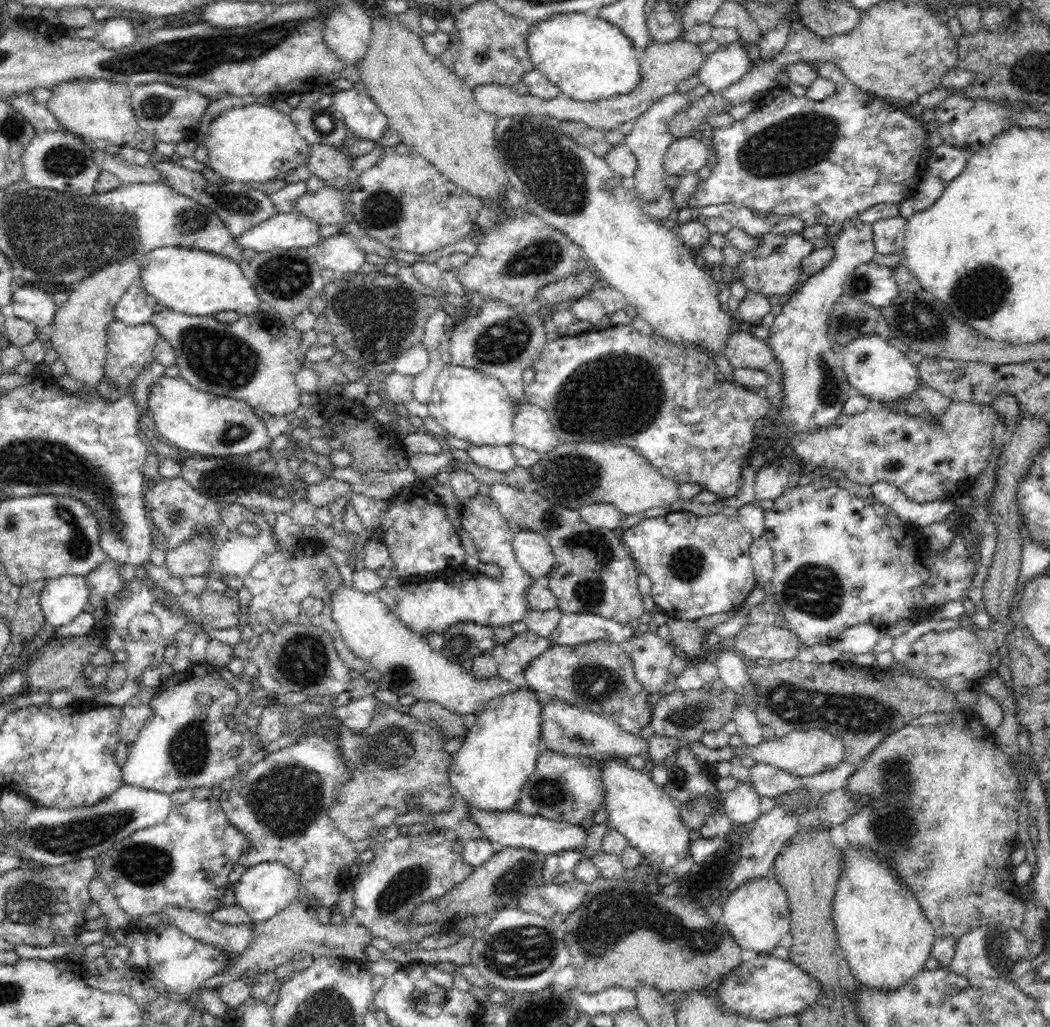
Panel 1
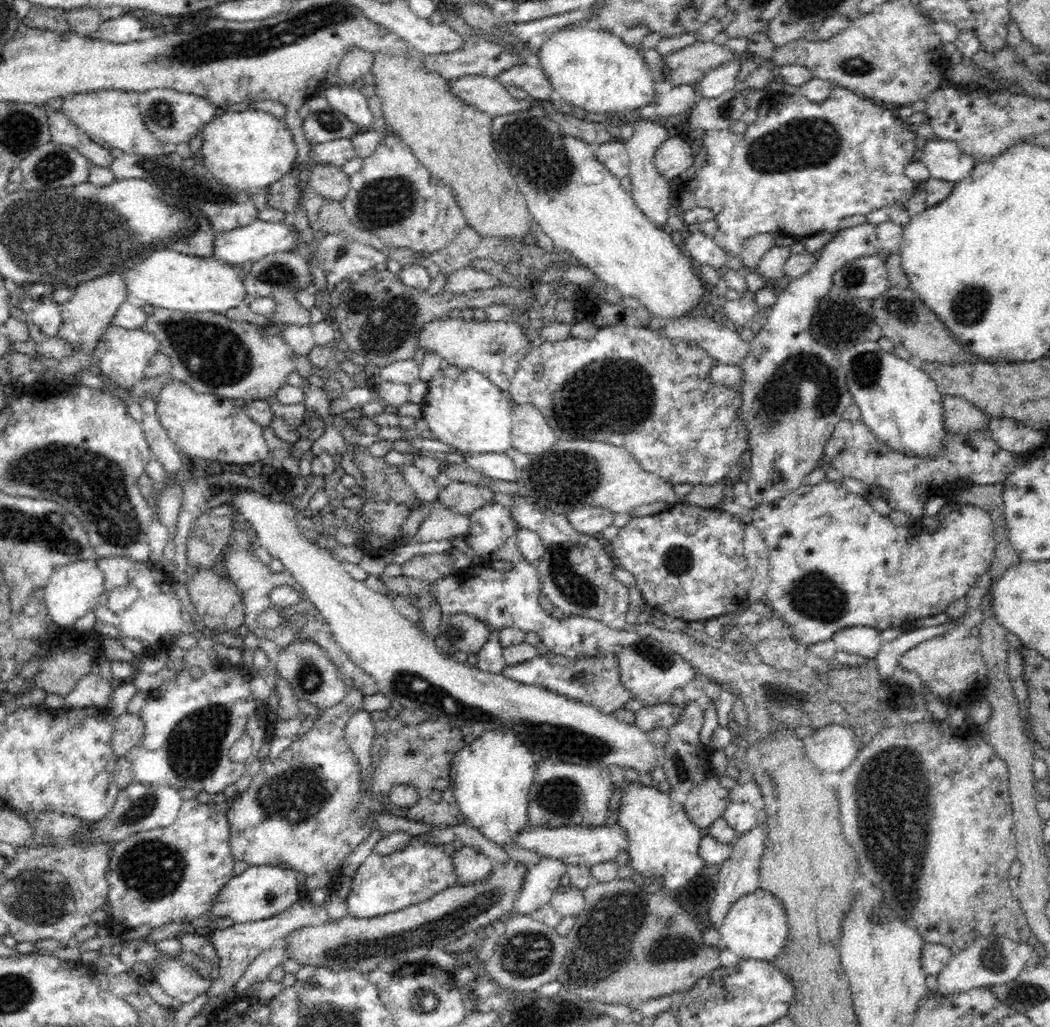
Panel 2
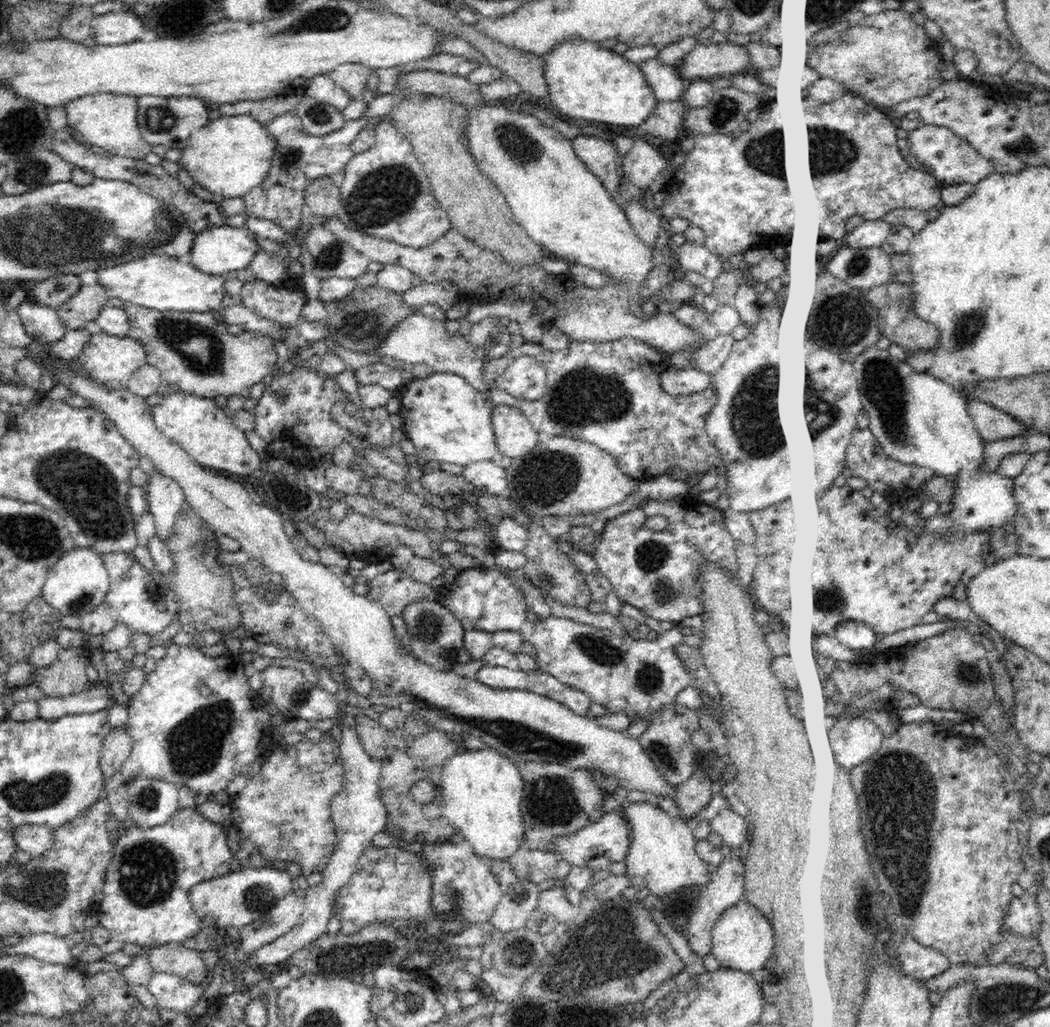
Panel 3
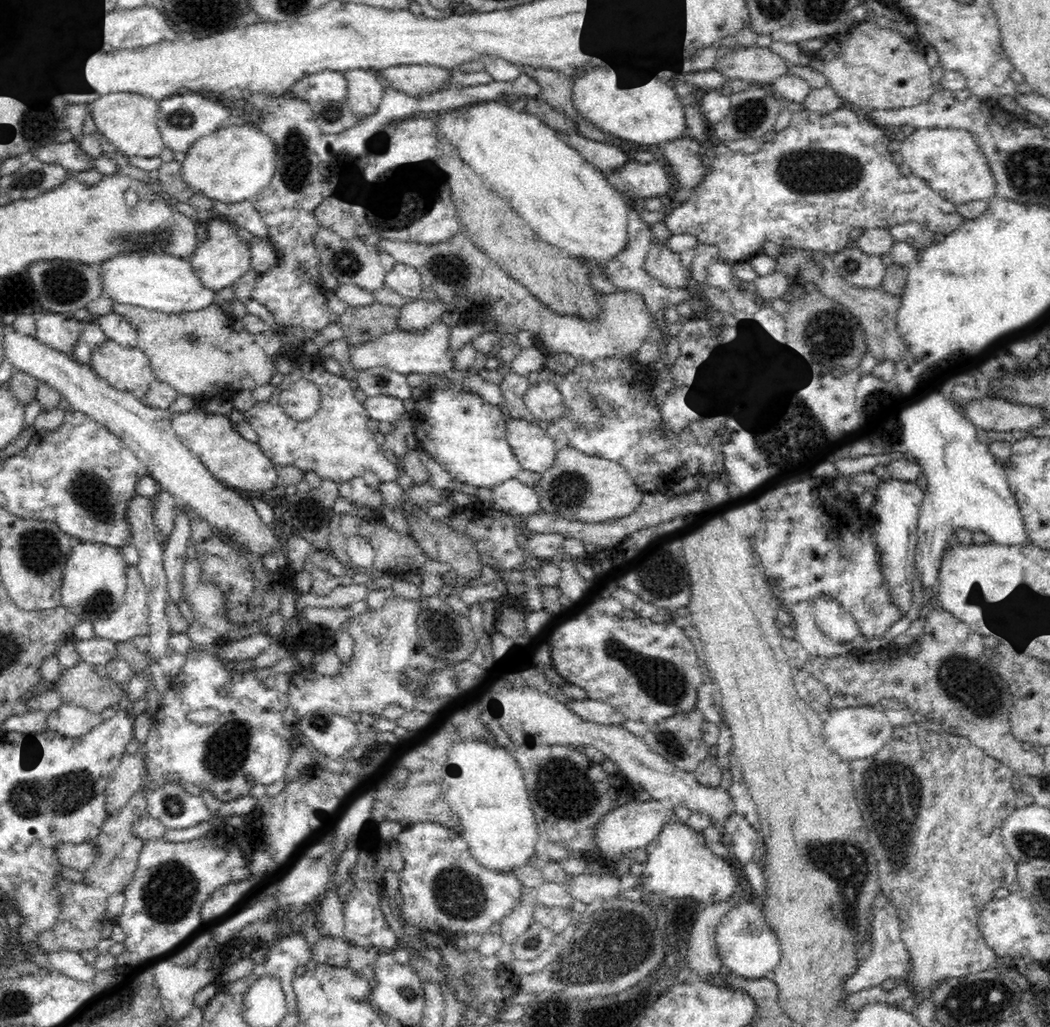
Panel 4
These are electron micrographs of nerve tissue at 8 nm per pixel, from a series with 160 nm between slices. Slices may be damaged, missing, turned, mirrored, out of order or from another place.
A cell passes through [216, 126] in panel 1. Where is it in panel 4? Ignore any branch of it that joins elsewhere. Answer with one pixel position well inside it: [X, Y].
[233, 165]

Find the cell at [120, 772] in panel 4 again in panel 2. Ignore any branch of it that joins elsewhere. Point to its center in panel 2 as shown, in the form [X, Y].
[129, 730]

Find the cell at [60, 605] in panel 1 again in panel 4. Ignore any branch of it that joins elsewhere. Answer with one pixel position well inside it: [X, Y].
[95, 582]

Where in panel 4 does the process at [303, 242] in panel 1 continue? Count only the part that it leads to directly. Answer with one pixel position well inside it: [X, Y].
[226, 255]

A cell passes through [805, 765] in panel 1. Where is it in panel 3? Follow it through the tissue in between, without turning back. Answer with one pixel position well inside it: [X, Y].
[851, 741]

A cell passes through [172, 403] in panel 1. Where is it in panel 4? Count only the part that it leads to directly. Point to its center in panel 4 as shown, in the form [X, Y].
[232, 460]

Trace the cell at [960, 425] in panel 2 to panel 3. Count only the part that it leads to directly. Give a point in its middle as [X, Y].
[992, 425]

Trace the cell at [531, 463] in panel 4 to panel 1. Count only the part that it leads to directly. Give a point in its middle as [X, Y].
[533, 430]

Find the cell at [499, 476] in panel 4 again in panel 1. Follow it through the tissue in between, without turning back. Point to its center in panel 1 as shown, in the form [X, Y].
[469, 405]

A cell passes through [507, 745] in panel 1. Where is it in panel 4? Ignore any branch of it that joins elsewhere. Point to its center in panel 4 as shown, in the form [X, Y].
[485, 786]

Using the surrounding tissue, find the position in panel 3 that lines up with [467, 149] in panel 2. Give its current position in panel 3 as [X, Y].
[458, 149]

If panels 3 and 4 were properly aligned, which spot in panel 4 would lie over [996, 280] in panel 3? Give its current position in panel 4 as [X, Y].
[998, 299]

